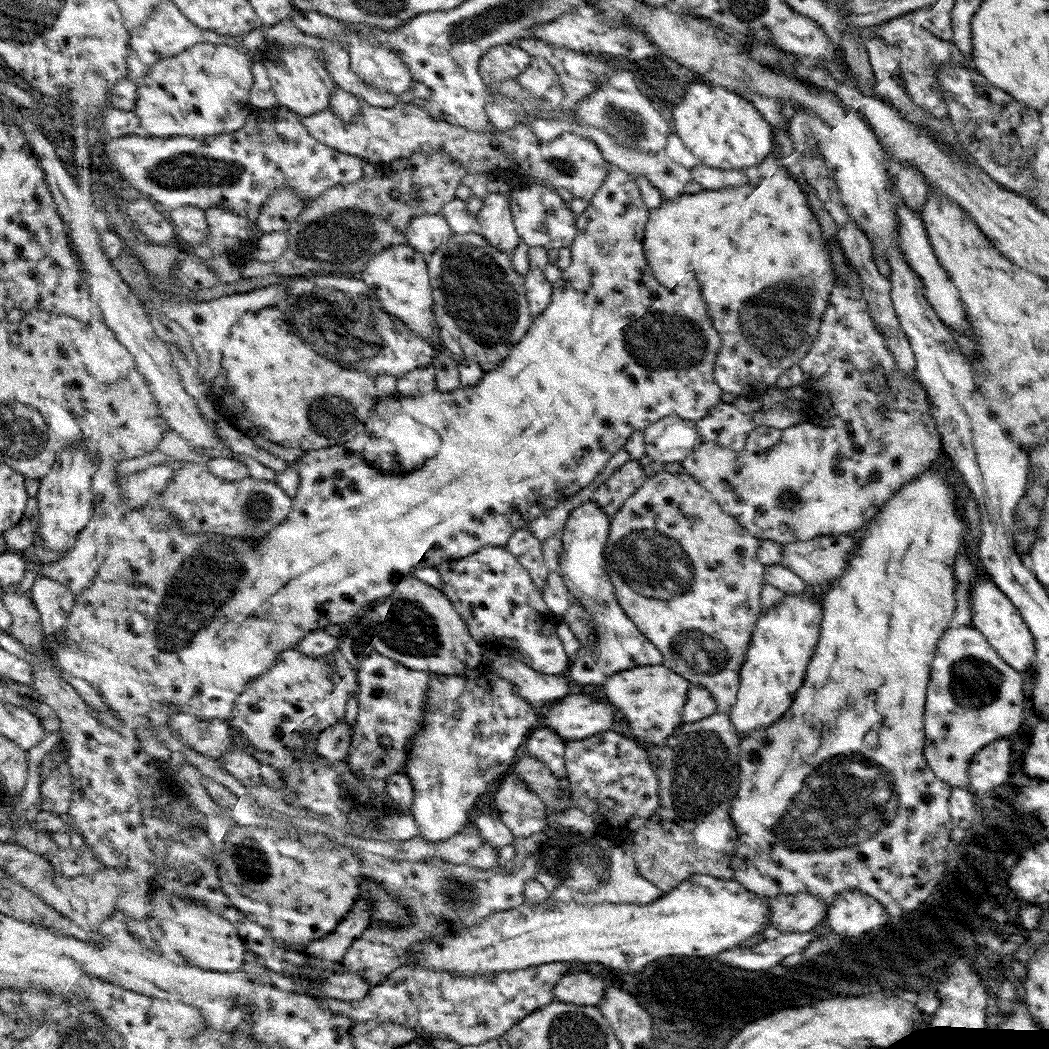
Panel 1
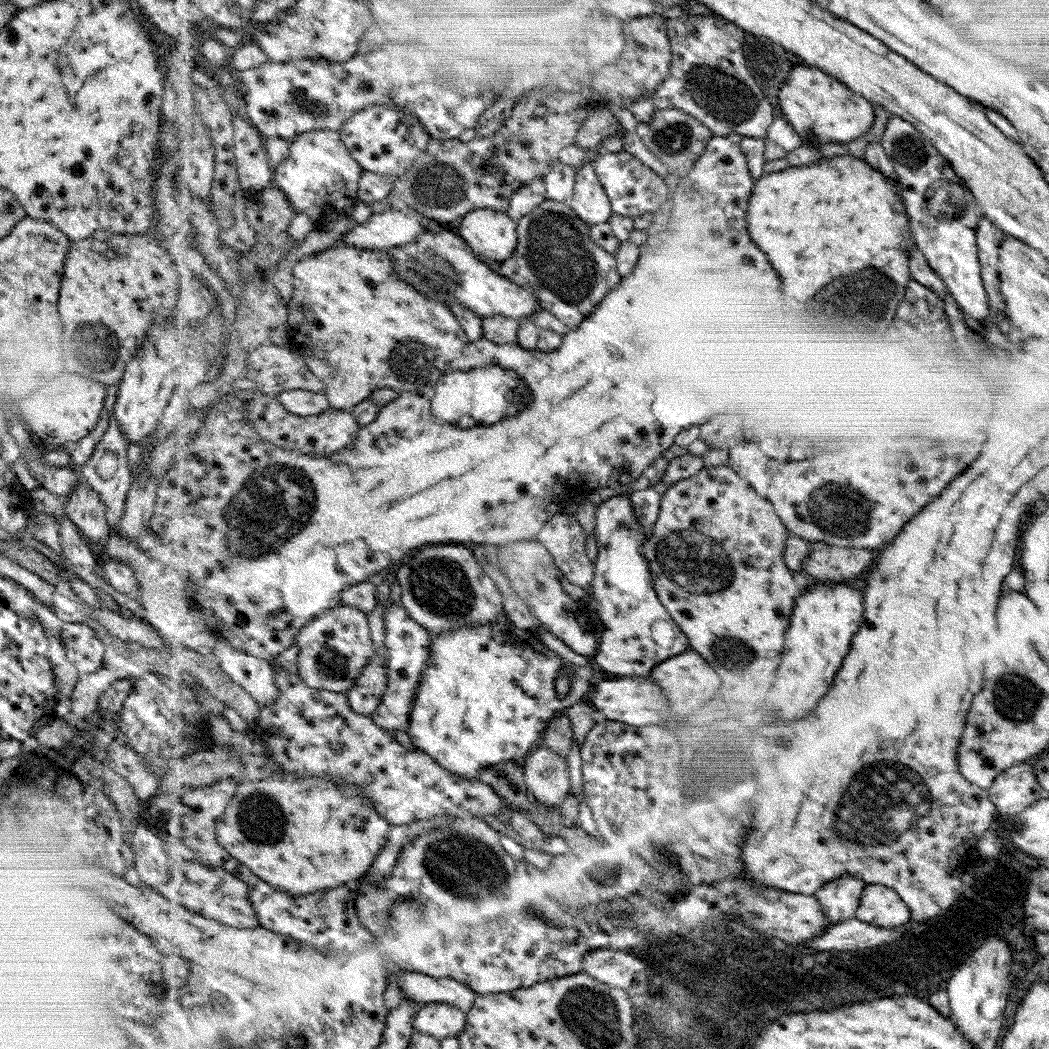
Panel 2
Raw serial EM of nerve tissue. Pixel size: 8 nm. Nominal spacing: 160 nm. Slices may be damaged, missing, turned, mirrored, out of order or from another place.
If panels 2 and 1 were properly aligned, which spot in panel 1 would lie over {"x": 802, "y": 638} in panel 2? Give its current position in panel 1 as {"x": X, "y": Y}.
{"x": 769, "y": 632}

